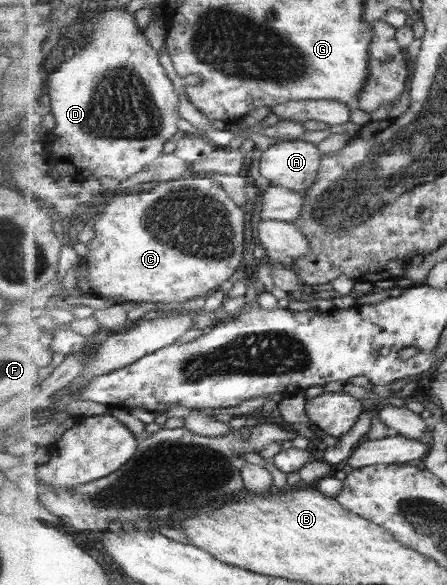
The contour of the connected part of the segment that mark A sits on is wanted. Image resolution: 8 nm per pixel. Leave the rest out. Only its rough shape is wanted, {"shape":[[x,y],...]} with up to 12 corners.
{"shape":[[284,140],[261,153],[272,186],[303,193],[322,156],[314,143]]}

